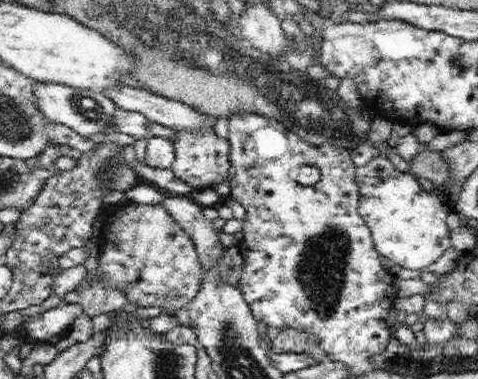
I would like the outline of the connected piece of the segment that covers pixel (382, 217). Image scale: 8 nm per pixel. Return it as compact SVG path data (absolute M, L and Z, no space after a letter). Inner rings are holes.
M377 156L367 165L357 168L356 184L361 192L360 214L367 222L375 247L381 256L395 261L401 267L426 270L452 245L452 230L447 226L447 216L452 208L448 203L439 200L437 195L426 192L410 171L399 171L391 160Z

